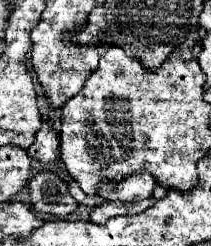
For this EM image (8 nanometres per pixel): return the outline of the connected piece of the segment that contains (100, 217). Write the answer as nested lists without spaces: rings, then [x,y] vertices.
[[[148,198],[148,200],[140,200],[140,202],[130,202],[130,204],[122,204],[122,202],[102,202],[100,206],[94,206],[90,212],[90,220],[94,224],[104,224],[106,220],[114,218],[114,216],[122,216],[122,214],[138,214],[138,210],[146,210],[150,208],[156,200]]]

